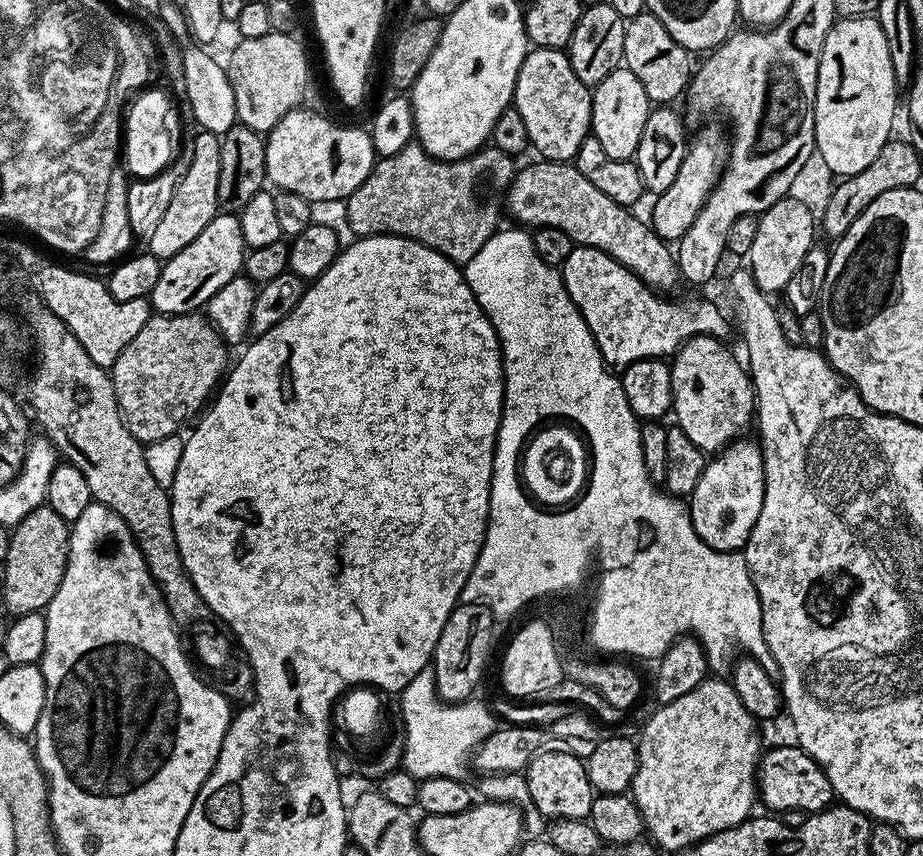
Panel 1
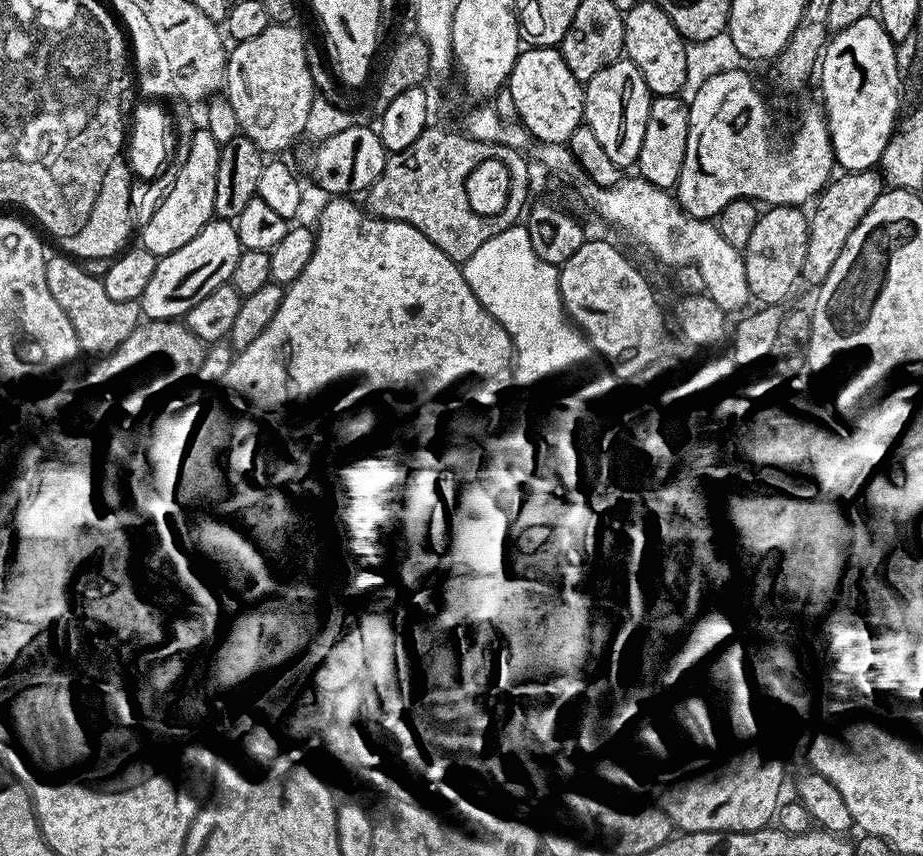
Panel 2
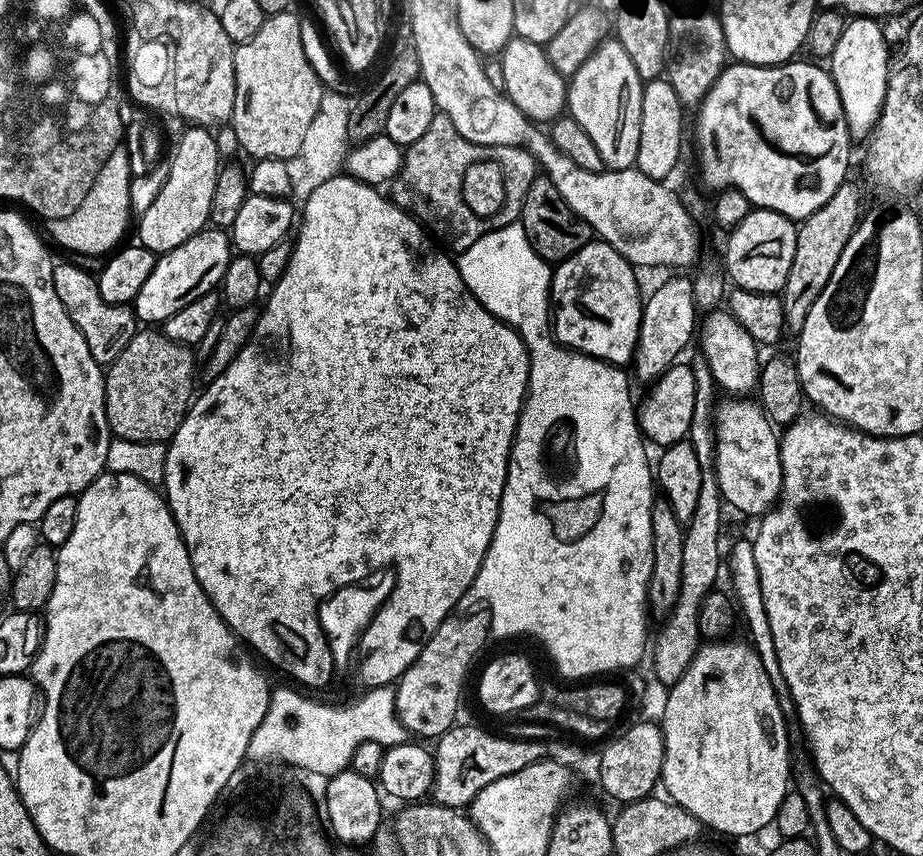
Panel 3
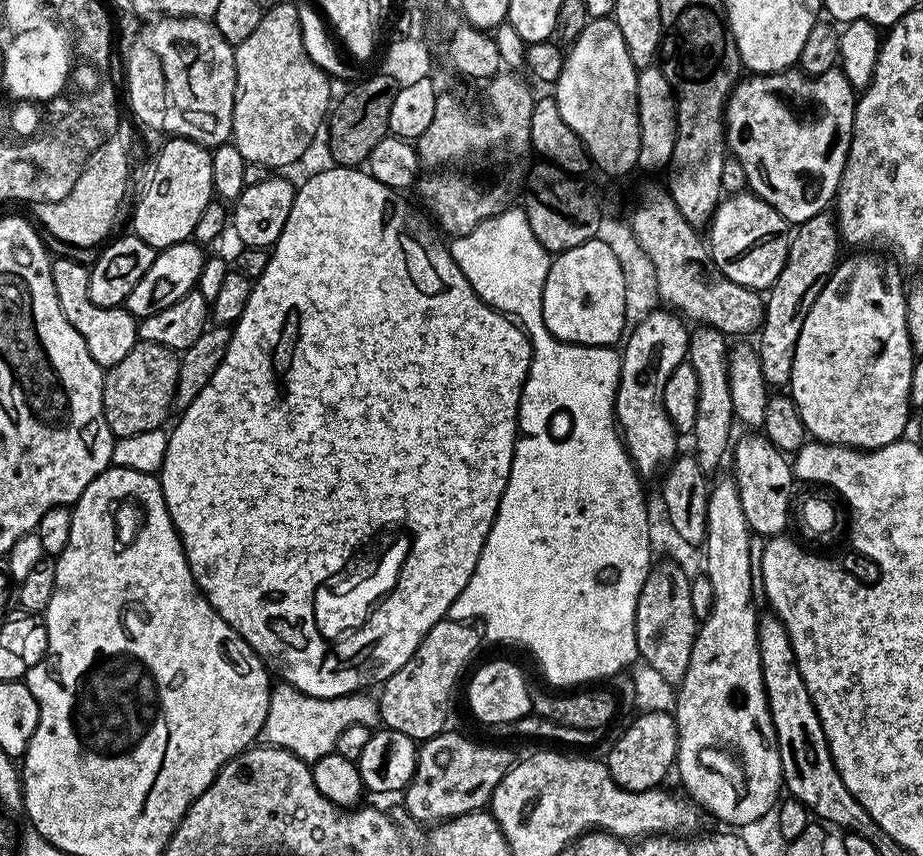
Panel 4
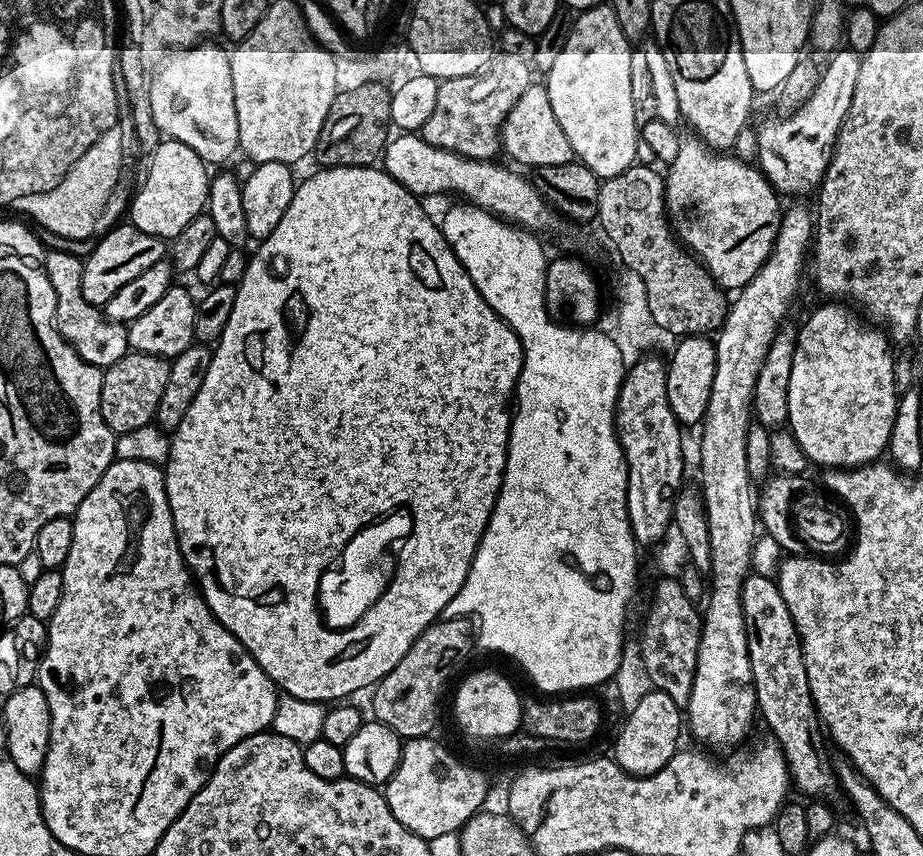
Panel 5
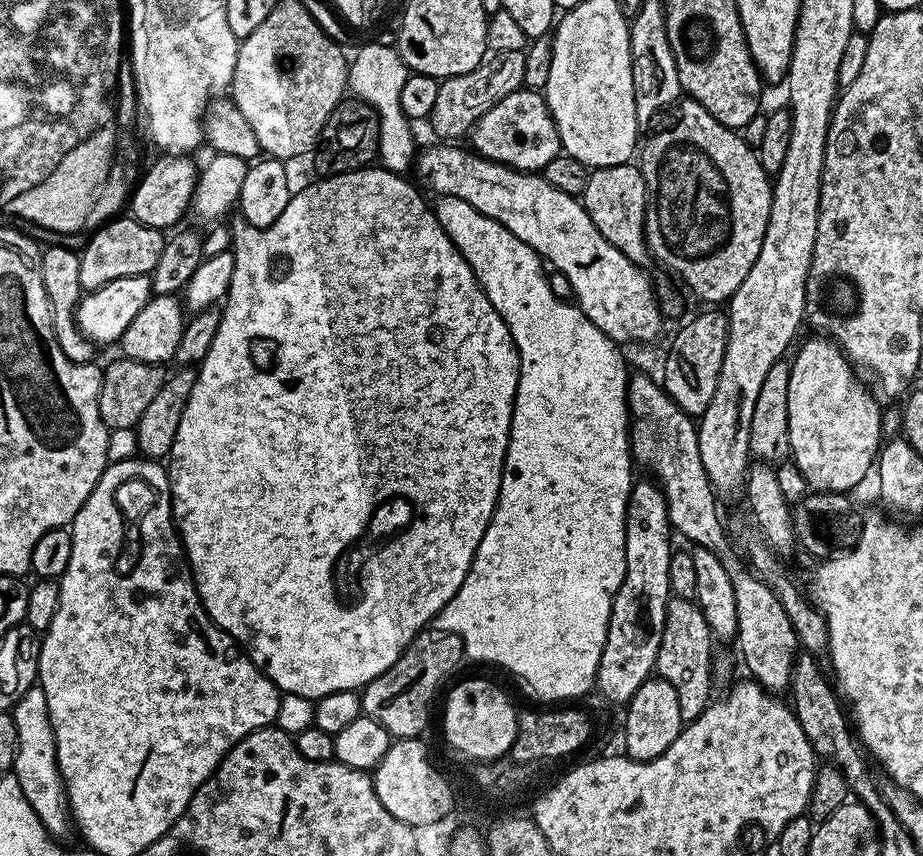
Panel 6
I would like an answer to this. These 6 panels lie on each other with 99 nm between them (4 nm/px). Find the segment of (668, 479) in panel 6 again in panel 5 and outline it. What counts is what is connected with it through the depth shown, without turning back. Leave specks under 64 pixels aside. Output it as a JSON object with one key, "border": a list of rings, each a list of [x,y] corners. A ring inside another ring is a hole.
{"border":[[[753,572],[749,573],[743,582],[742,608],[743,621],[746,622],[747,650],[750,652],[751,676],[754,678],[757,711],[761,719],[766,720],[766,724],[771,730],[769,733],[781,745],[784,760],[788,766],[789,779],[792,781],[795,791],[797,788],[804,795],[812,796],[808,798],[833,799],[832,796],[836,792],[839,793],[840,790],[839,780],[837,780],[835,769],[831,761],[828,762],[828,756],[824,750],[826,736],[810,694],[801,638],[775,579],[762,577]]]}

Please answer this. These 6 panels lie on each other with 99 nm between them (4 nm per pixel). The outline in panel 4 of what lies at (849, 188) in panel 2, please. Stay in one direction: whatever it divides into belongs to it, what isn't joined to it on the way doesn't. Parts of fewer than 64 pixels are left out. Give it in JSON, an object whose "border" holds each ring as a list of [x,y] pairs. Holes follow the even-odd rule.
{"border":[[[825,210],[814,214],[806,222],[802,222],[791,233],[788,241],[788,257],[784,263],[782,274],[767,289],[764,300],[764,318],[758,329],[760,344],[760,365],[762,378],[773,389],[780,390],[791,385],[794,370],[794,350],[798,350],[798,334],[802,334],[802,322],[806,322],[806,314],[810,314],[810,306],[822,294],[822,286],[832,277],[838,261],[841,259],[842,241],[840,229],[831,211]]]}

